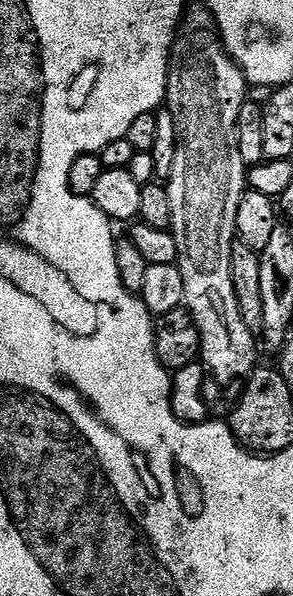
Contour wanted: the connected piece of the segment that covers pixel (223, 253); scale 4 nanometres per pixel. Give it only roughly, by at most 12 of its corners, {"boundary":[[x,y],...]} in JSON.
{"boundary":[[214,28],[171,51],[166,182],[202,364],[257,367],[229,255],[249,82]]}

